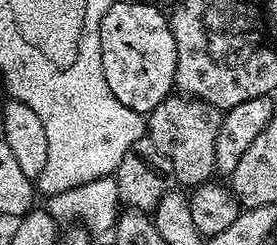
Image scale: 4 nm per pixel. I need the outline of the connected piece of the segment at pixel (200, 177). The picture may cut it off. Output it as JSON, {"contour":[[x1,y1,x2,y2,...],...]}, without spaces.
{"contour":[[185,95,166,97,144,121,148,140,172,162,174,180,179,186,204,185,215,176,216,135,220,132,223,110]]}

